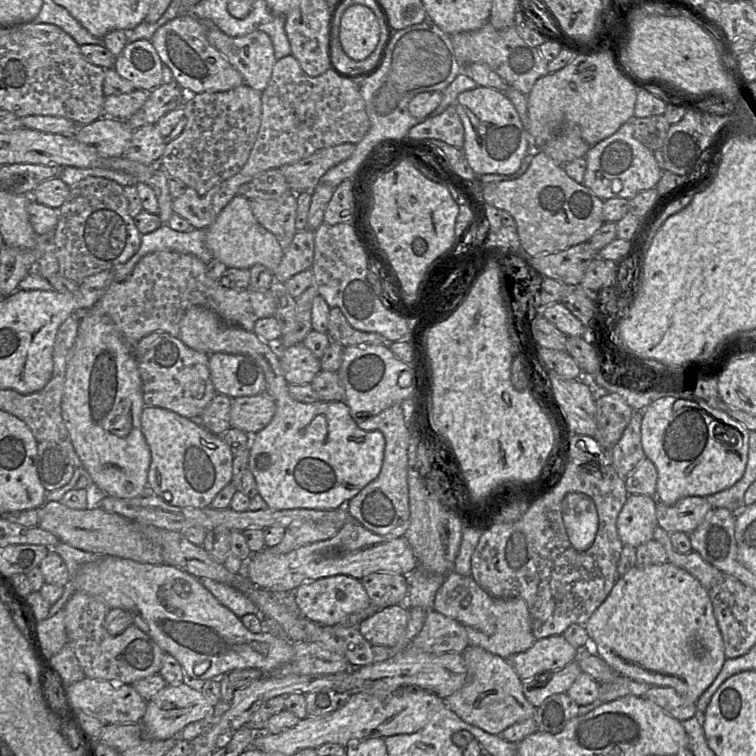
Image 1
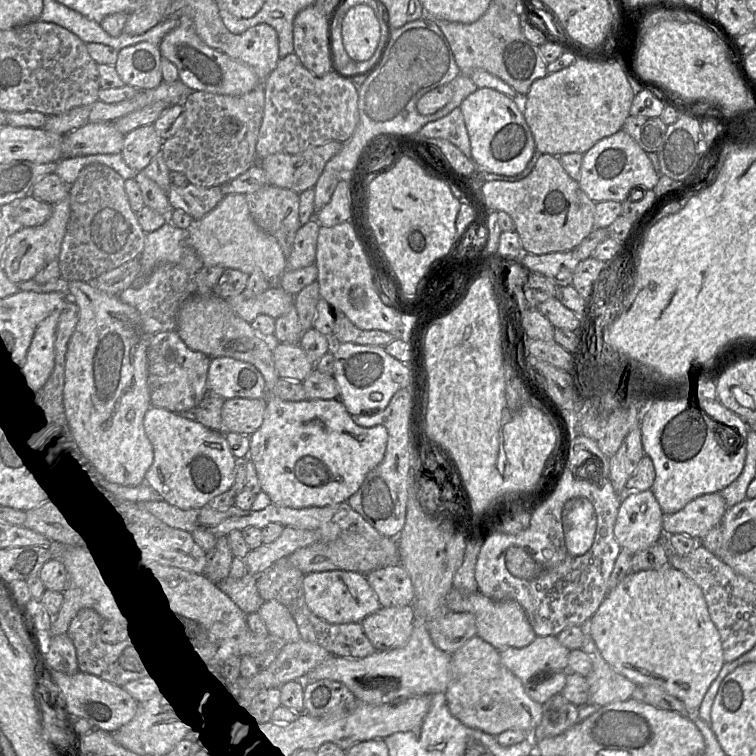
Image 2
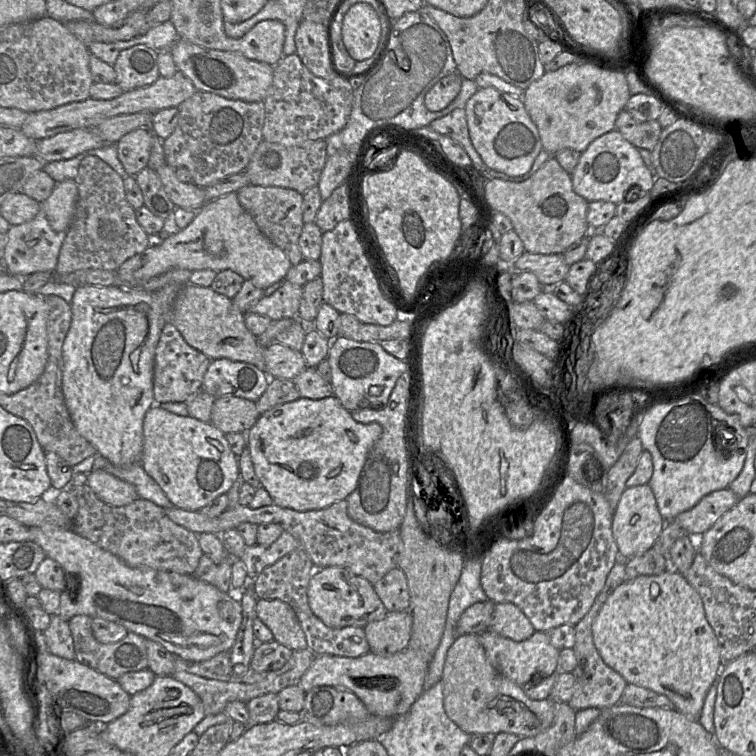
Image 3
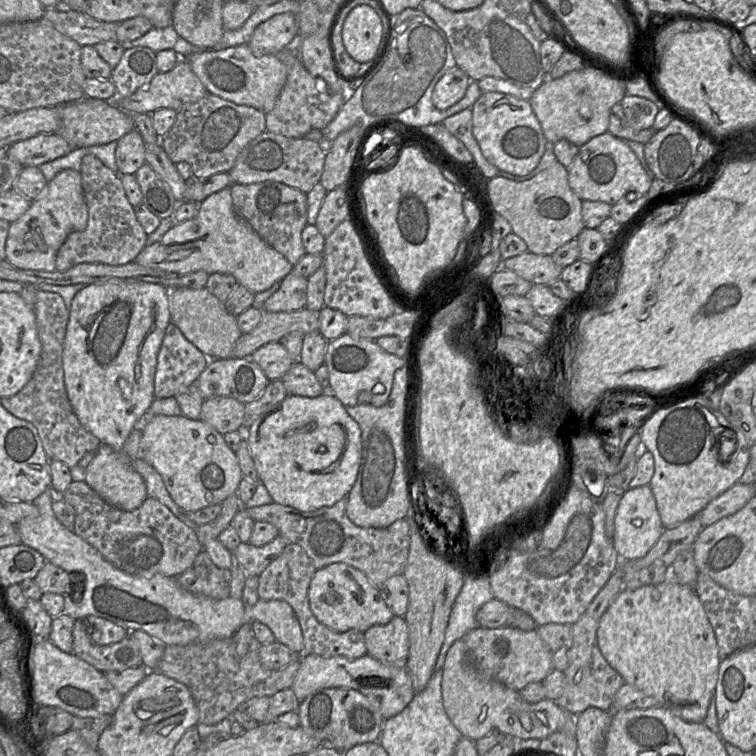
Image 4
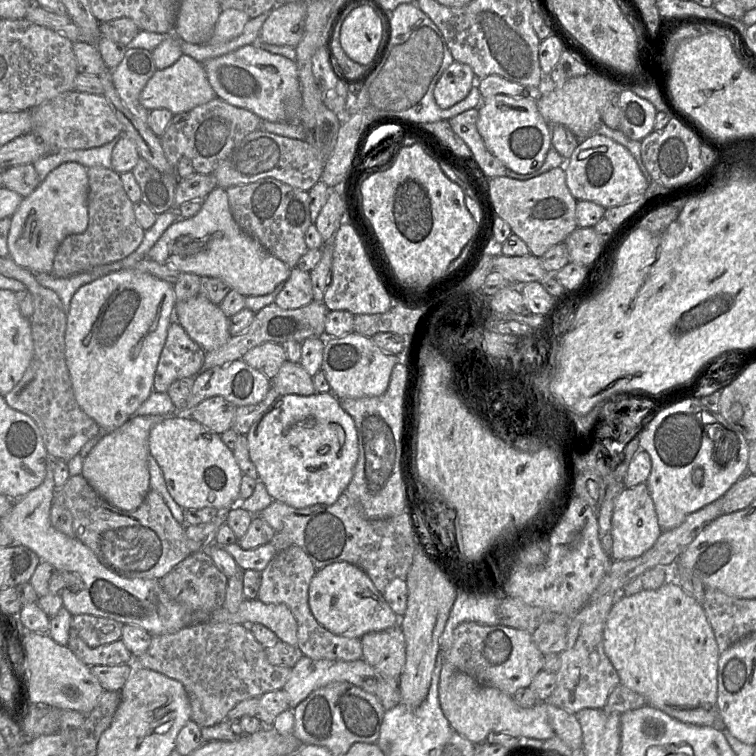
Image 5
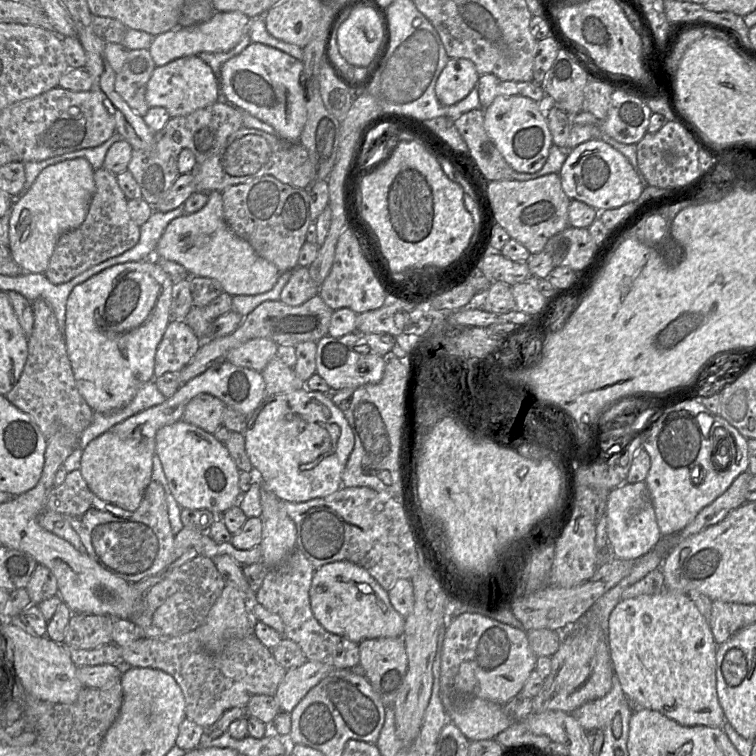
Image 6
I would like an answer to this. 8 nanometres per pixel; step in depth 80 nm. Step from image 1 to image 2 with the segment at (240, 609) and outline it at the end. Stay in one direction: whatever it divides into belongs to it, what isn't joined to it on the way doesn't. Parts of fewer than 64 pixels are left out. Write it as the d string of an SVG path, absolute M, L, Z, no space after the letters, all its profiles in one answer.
M246 573L245 576L240 579L228 577L216 584L245 615L248 615L258 612L263 602L265 602L258 593L256 580L257 576Z

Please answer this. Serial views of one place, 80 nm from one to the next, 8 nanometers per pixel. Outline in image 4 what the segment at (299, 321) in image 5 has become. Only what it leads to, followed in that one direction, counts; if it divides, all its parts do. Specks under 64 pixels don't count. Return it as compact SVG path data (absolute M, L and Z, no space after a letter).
M306 307L290 312L269 312L262 310L262 317L258 325L250 332L243 333L235 343L232 356L235 358L250 358L251 354L268 342L278 342L290 332L307 334L318 331L319 311L310 310Z

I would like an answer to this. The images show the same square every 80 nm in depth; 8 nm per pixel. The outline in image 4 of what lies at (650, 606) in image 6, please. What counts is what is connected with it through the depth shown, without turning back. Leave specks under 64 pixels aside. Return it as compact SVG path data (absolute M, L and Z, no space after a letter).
M671 577L667 581L658 585L643 586L633 591L623 590L618 594L607 611L603 614L597 630L597 640L602 655L610 666L622 676L625 683L628 683L647 695L654 697L659 702L660 706L668 708L671 712L685 721L697 723L702 723L704 721L711 698L715 693L721 661L714 629L694 589L681 584Z

